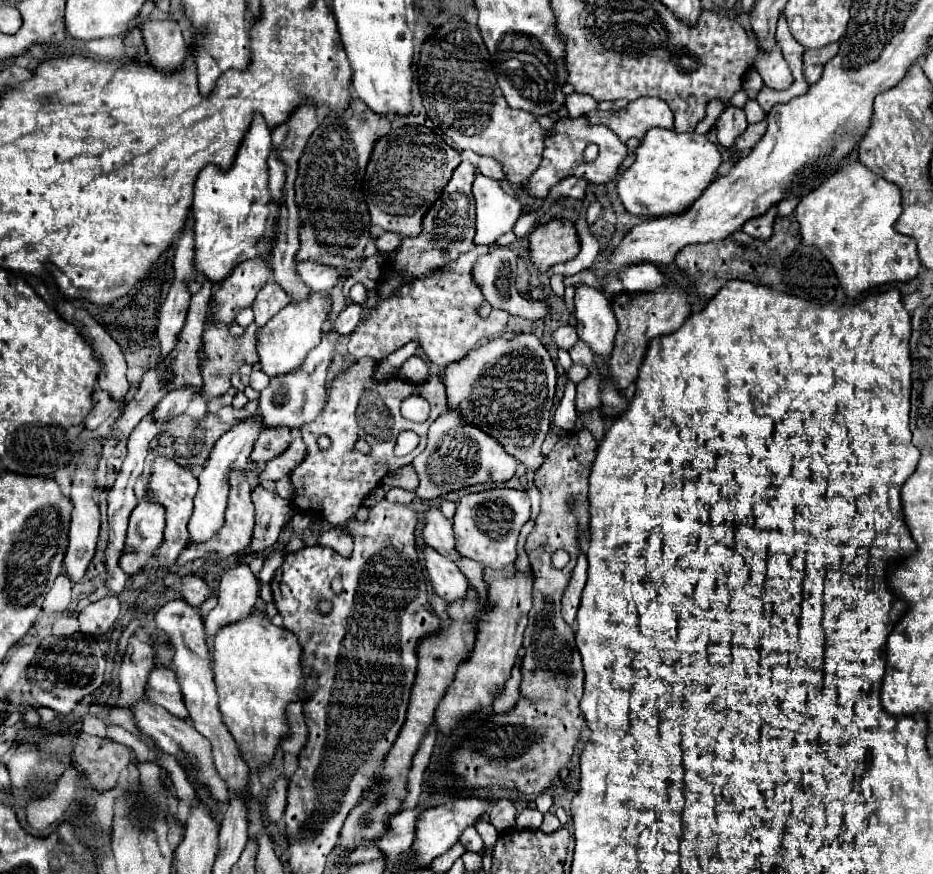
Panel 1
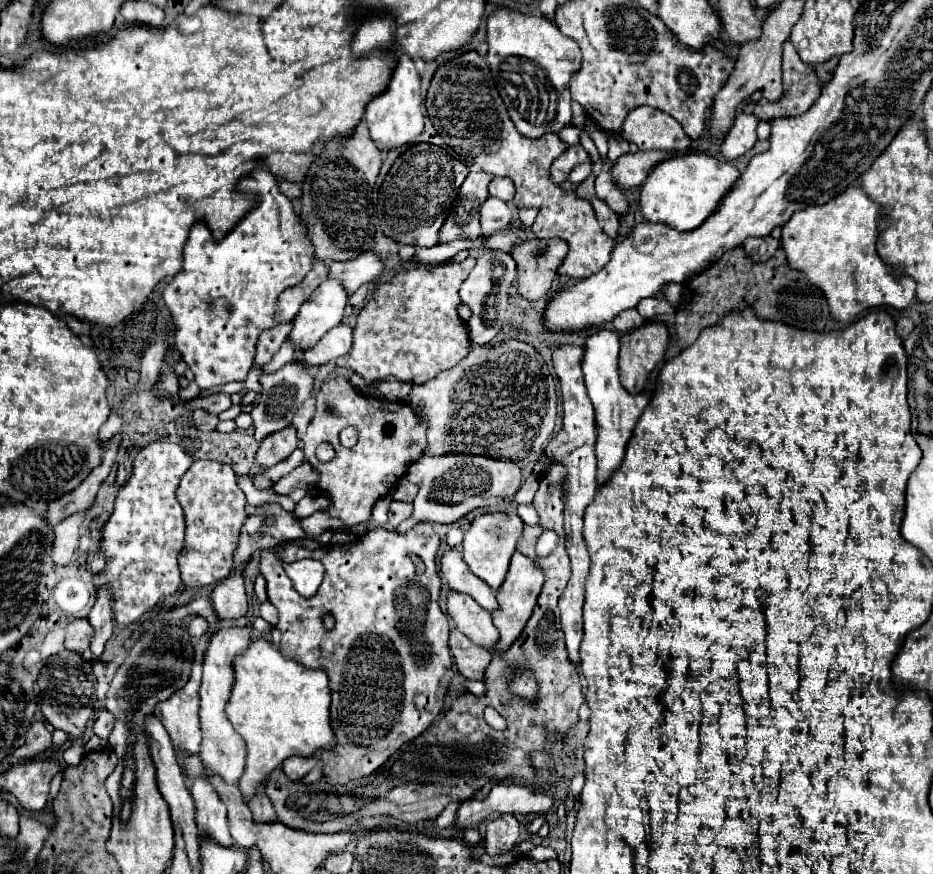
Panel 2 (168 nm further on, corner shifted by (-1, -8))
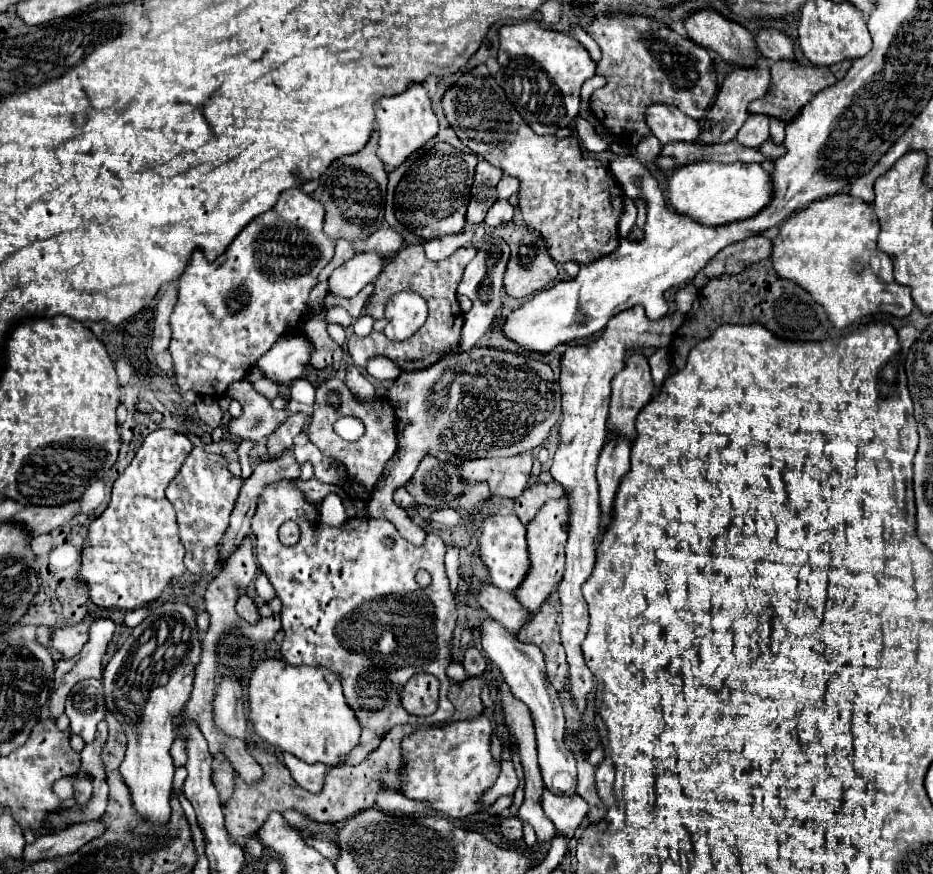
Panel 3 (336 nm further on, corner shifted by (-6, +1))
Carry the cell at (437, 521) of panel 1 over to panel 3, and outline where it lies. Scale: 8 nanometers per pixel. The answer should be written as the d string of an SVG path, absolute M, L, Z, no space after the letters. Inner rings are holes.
M482 585L476 597L482 609L492 619L496 619L504 629L508 629L512 635L518 635L522 625L530 617L528 609L524 609L524 605L520 605L512 593L504 593L502 589L496 589L494 585Z

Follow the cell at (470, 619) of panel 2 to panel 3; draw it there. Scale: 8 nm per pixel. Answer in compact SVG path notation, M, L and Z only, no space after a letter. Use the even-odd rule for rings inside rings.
M486 619L482 625L482 647L484 647L484 655L500 669L500 673L502 673L504 681L508 683L508 687L512 689L514 697L518 697L522 703L526 703L532 713L534 727L536 727L536 739L538 739L538 763L540 763L544 787L548 787L548 791L556 793L556 795L574 795L576 781L578 781L576 759L564 745L566 721L564 721L558 693L546 679L542 651L536 645L520 643L494 619Z

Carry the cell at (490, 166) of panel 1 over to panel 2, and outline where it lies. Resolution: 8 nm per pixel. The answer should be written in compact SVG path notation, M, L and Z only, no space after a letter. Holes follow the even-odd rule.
M493 178L489 184L489 194L495 198L501 198L503 202L511 202L515 196L515 188L511 178Z

